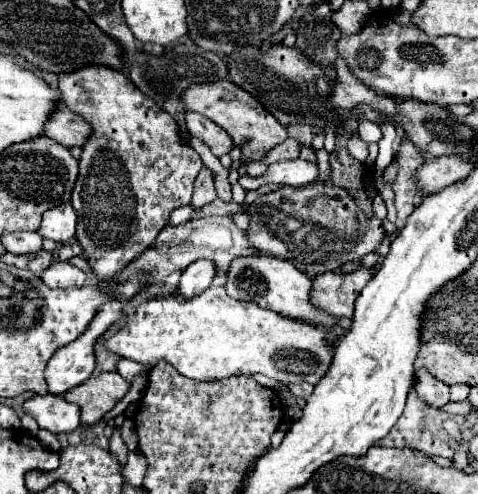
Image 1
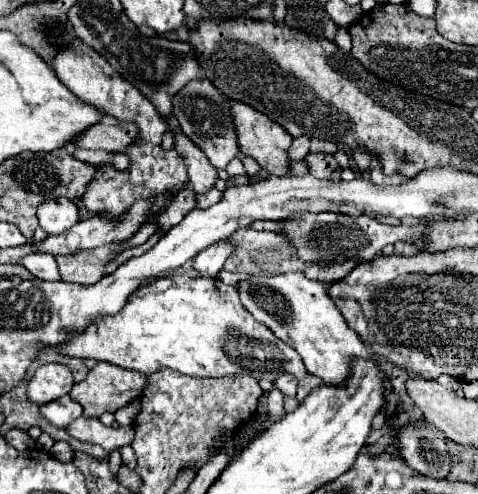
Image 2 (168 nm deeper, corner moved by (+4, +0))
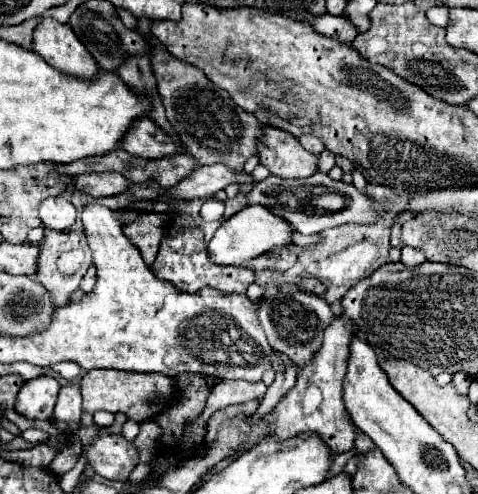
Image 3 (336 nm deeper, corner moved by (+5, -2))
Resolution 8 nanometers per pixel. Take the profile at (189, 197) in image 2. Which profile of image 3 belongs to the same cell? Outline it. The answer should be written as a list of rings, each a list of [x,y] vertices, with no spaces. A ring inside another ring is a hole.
[[[143,214],[141,218],[123,226],[125,236],[133,240],[133,244],[137,244],[137,250],[141,252],[147,264],[151,264],[157,256],[159,242],[163,238],[167,222],[169,220],[161,220],[161,214]]]

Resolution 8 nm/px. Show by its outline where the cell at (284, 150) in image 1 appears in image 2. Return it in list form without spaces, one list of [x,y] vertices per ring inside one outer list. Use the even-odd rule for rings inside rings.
[[[294,138],[288,150],[290,160],[304,160],[304,156],[308,154],[308,148],[310,148],[310,138]]]

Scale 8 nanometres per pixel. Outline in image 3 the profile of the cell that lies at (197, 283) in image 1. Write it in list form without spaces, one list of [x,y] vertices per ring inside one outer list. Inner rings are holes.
[[[259,204],[247,206],[243,210],[239,210],[237,214],[233,214],[229,220],[225,220],[219,230],[215,232],[215,236],[209,242],[209,258],[217,264],[245,264],[265,252],[277,250],[277,248],[287,248],[289,244],[293,244],[293,228],[289,228],[289,224],[285,224],[285,220],[281,220],[281,216],[273,216],[273,212],[269,212],[269,208],[261,208]]]

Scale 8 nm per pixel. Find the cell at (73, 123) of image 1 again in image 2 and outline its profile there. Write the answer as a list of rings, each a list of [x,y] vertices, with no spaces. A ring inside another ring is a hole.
[[[104,116],[94,126],[88,126],[74,142],[68,146],[72,148],[86,148],[86,150],[108,150],[118,152],[126,148],[138,134],[138,128],[130,122],[118,122],[110,116]]]

